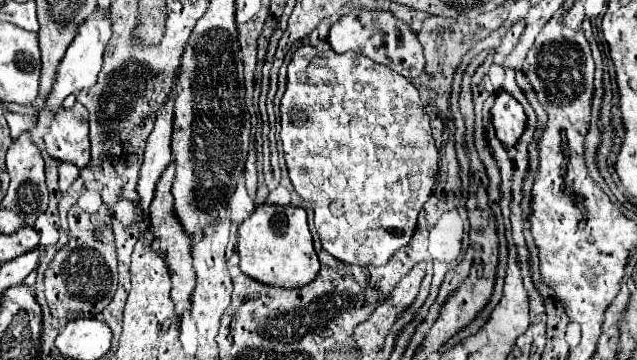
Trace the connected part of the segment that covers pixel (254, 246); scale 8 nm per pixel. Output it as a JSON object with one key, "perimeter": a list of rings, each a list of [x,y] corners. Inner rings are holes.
{"perimeter":[[[258,205],[238,227],[238,255],[240,269],[246,275],[276,287],[304,287],[320,271],[320,261],[308,231],[306,211],[292,205]]]}

